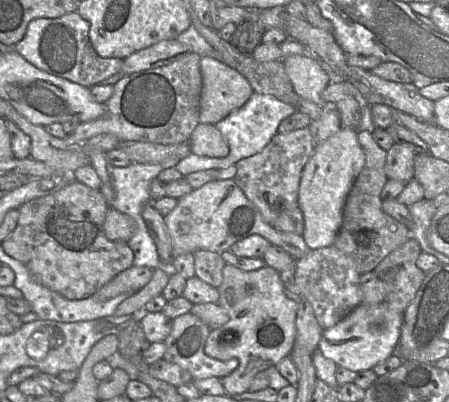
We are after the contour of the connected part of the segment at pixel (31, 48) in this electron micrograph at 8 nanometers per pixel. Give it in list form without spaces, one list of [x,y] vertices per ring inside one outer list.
[[[77,11],[58,18],[33,19],[14,49],[37,68],[87,88],[119,73],[124,62],[120,58],[103,58],[95,52],[89,41],[89,23]]]

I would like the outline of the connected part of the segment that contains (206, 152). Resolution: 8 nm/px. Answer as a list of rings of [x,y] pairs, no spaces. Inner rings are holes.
[[[198,123],[189,141],[191,152],[198,156],[223,158],[229,154],[228,143],[214,124]]]

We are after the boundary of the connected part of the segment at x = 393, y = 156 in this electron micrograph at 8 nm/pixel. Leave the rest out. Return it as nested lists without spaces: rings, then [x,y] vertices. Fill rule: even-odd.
[[[394,142],[387,151],[385,172],[388,179],[409,182],[414,178],[414,159],[417,148],[404,142]]]

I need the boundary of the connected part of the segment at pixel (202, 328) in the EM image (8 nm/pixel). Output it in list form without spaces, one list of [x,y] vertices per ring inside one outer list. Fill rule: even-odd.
[[[191,312],[176,317],[171,332],[164,341],[166,351],[163,358],[189,372],[192,381],[209,377],[223,378],[229,375],[237,368],[239,361],[236,358],[217,360],[205,353],[204,346],[210,331],[211,329]]]

